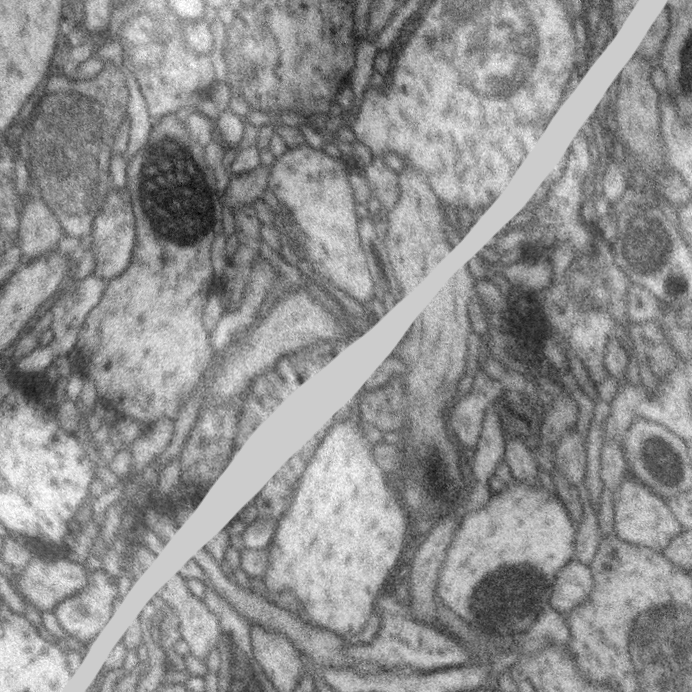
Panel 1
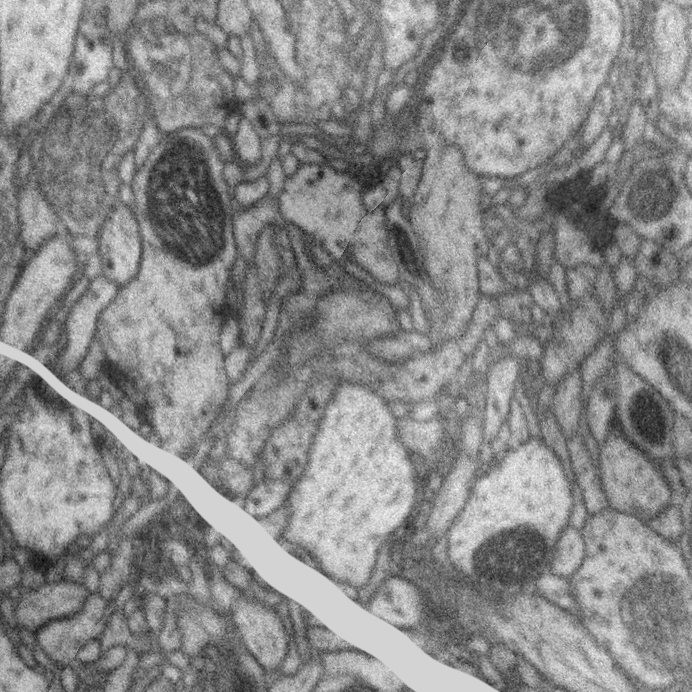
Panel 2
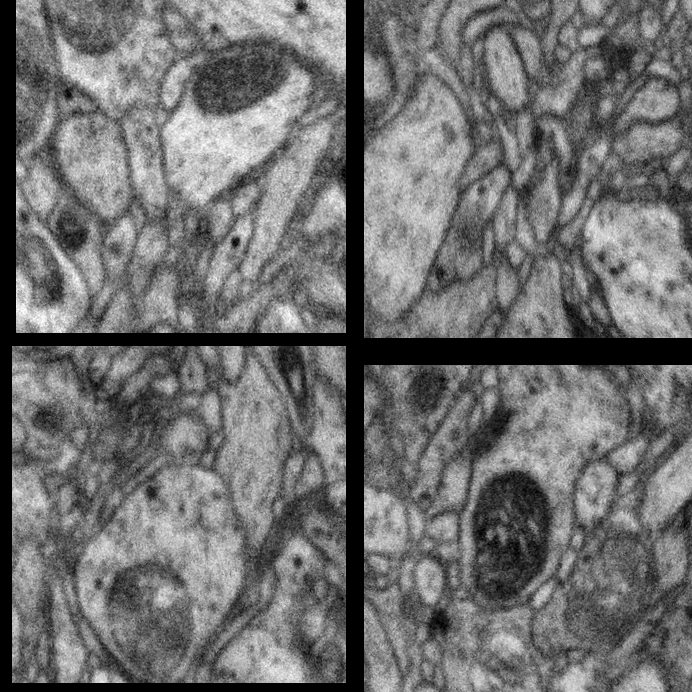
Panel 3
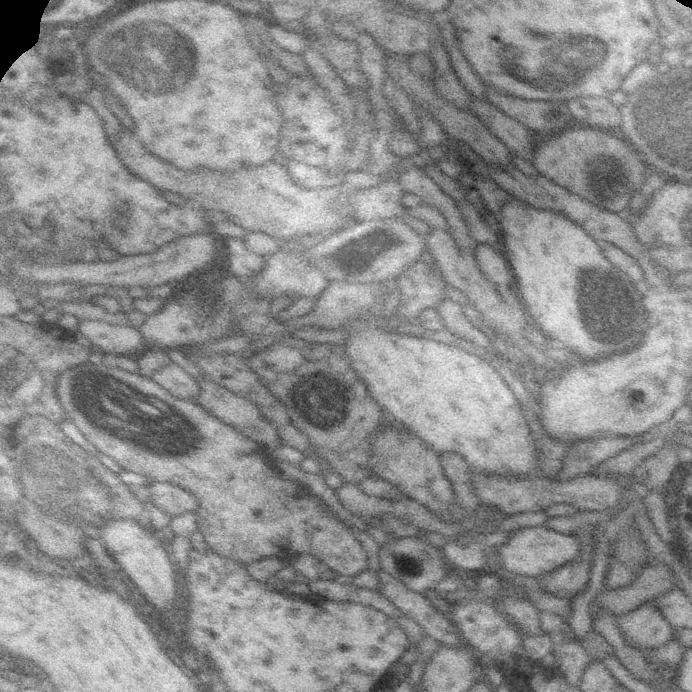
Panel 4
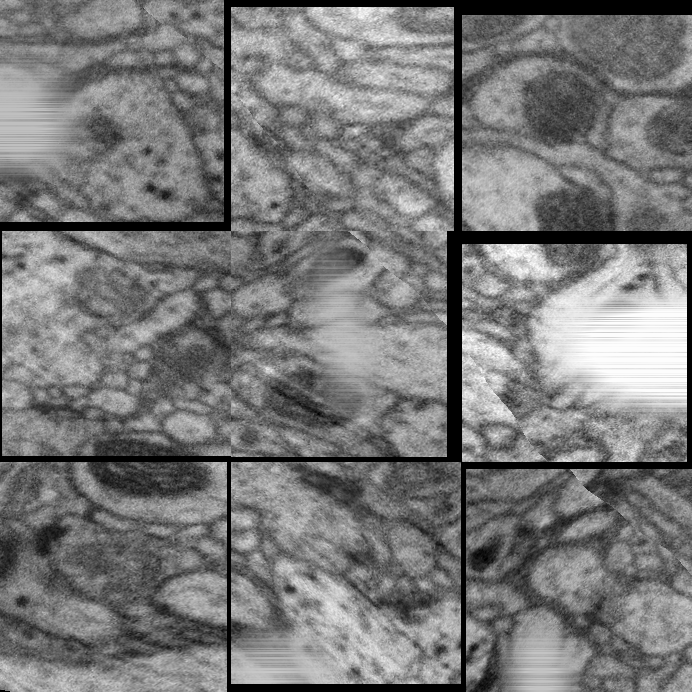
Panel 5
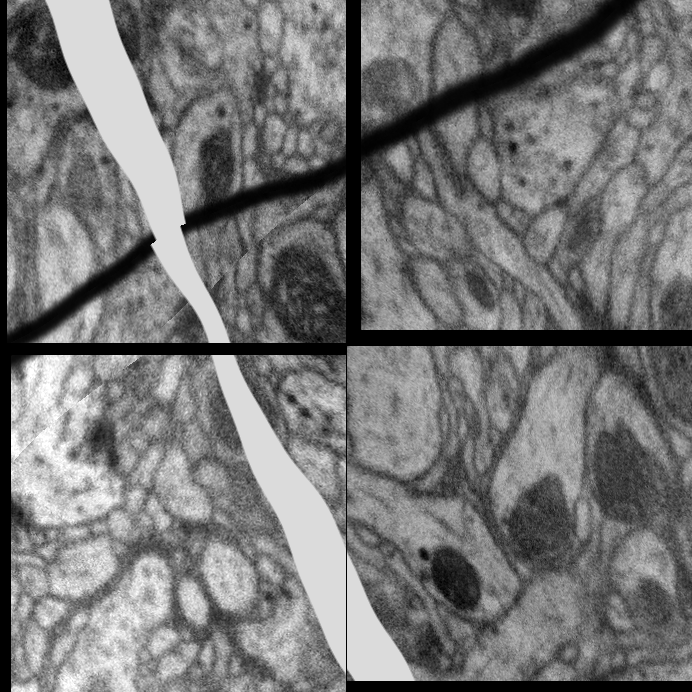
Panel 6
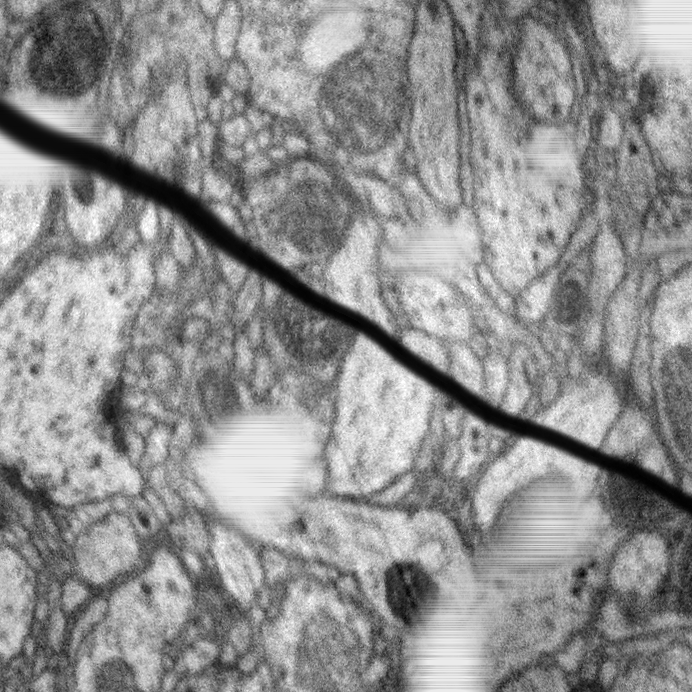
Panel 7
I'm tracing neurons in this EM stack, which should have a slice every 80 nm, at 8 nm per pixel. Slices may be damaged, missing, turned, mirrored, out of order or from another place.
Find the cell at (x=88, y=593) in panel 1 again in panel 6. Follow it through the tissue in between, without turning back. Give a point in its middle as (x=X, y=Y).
(x=49, y=613)

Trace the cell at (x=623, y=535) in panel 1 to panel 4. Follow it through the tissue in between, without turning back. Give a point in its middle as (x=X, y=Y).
(x=604, y=170)

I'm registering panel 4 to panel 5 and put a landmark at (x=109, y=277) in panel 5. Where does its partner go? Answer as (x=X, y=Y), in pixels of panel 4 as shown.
(x=136, y=204)

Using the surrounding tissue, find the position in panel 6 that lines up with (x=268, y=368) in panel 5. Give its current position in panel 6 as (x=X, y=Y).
(x=326, y=258)

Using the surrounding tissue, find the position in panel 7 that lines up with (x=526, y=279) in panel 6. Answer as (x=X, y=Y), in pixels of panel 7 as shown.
(x=512, y=351)

